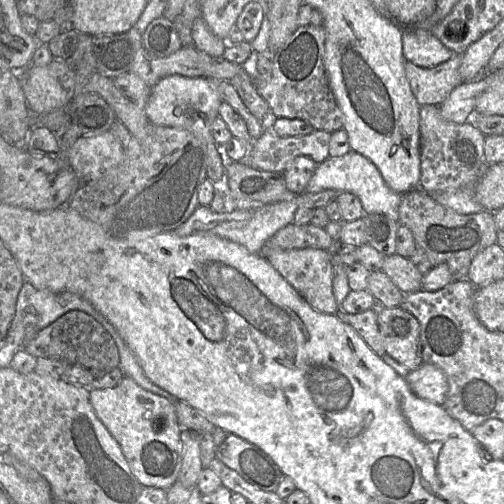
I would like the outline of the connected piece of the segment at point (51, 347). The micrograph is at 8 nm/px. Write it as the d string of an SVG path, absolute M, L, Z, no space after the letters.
M81 310L68 311L50 325L40 329L24 350L37 359L48 357L64 360L70 365L81 365L95 378L119 367L118 348L113 338L98 321Z

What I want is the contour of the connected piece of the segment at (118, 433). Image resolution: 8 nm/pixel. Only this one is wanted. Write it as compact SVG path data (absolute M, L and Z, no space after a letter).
M124 376L112 388L89 389L90 403L109 433L119 444L135 478L144 487L169 489L181 468L181 426L175 403L140 387L132 378Z

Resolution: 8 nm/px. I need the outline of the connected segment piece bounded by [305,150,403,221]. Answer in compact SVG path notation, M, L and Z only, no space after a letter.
M350 150L343 156L327 158L318 164L313 176L309 180L305 193L317 193L324 190L350 192L356 195L367 214L383 214L398 221L398 209L403 194L399 194L388 187L377 167L363 155Z

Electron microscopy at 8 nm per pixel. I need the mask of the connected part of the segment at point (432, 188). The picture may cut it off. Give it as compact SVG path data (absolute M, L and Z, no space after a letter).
M438 105L421 106L419 129L421 175L418 188L427 194L436 194L475 186L487 167L485 135L470 121L457 124L445 120Z

